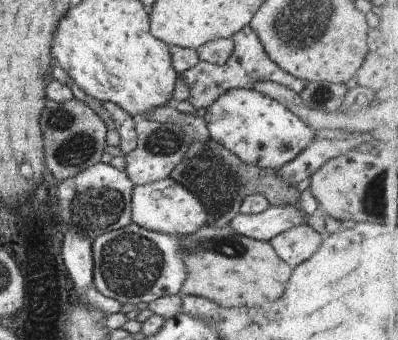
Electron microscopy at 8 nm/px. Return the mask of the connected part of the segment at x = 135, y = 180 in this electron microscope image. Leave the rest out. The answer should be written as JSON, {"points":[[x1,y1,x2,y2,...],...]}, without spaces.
{"points":[[142,117,137,119,135,129,137,145,124,157,125,165,127,165,125,173,134,186,169,178,170,173,183,161,185,153,189,151,191,143,193,143,193,139,177,123,154,122]]}

